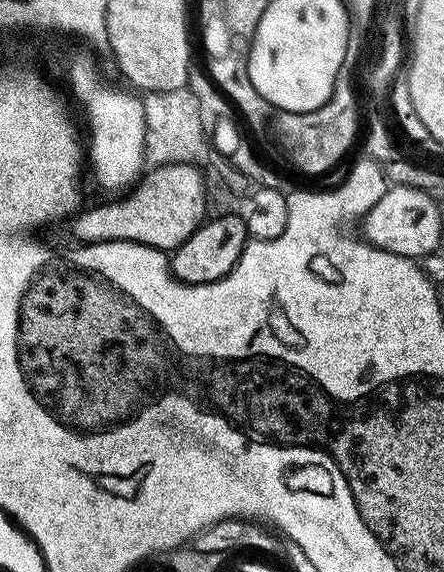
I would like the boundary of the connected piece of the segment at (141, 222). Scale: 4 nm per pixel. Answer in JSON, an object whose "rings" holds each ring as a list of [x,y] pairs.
{"rings":[[[180,163],[151,168],[147,173],[121,196],[125,196],[121,201],[110,201],[88,210],[85,208],[69,220],[71,240],[82,245],[133,241],[167,253],[181,246],[207,216],[203,172],[199,166]]]}

